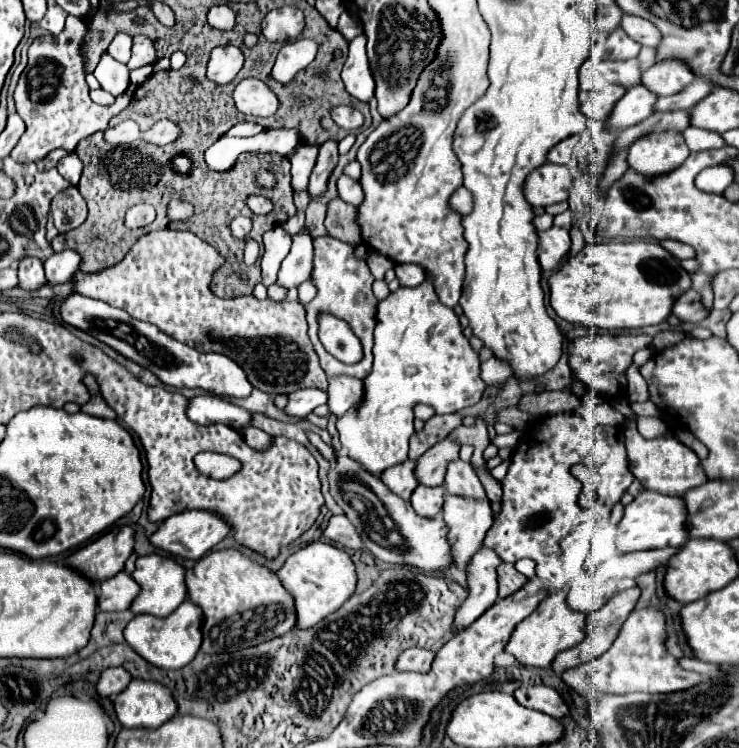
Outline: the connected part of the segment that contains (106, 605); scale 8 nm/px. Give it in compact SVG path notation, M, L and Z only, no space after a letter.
M121 571L115 577L101 581L101 597L99 597L99 609L101 611L125 611L131 607L131 601L139 595L137 581Z

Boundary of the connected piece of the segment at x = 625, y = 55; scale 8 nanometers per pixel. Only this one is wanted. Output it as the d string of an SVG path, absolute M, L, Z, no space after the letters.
M617 27L609 39L607 39L607 55L605 59L613 59L613 61L627 61L639 55L641 45L635 43L633 39L629 39L621 27Z

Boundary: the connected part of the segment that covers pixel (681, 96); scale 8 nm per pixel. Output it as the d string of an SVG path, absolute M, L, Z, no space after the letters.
M695 79L691 85L687 85L687 89L683 89L677 95L671 97L659 97L655 103L653 111L677 111L677 109L691 109L693 105L697 105L713 87L709 81L703 79Z

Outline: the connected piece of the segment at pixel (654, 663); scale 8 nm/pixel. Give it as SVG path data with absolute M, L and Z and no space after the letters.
M643 607L635 609L629 619L623 623L619 637L611 645L607 653L579 665L575 669L567 669L561 679L567 687L577 691L579 695L591 693L675 693L681 689L691 689L691 685L699 685L701 675L693 671L685 671L677 659L667 651L667 625L665 615L659 607Z

